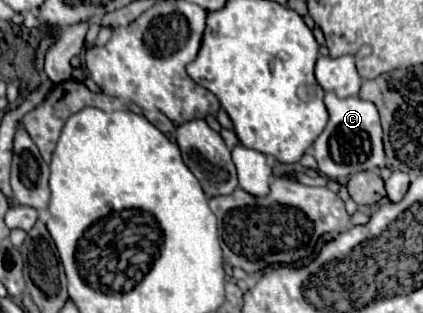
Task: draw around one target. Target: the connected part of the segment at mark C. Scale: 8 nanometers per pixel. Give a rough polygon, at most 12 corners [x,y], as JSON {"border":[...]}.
{"border":[[324,95],[318,169],[338,179],[384,167],[376,105]]}

